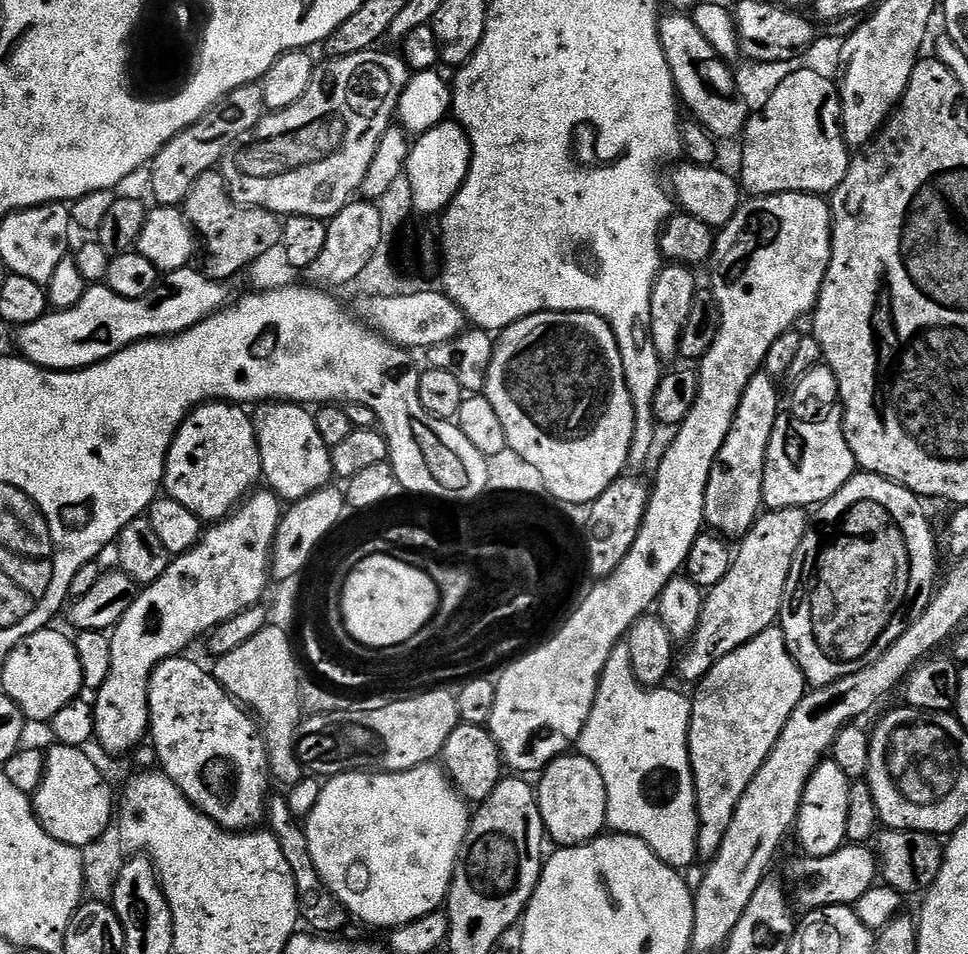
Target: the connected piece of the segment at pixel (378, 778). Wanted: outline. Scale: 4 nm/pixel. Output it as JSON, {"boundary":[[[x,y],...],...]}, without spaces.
{"boundary":[[[435,763],[420,764],[405,772],[374,772],[371,770],[357,770],[355,772],[339,772],[336,776],[327,777],[323,781],[317,804],[303,821],[306,842],[310,846],[310,858],[314,858],[314,866],[322,878],[322,882],[340,899],[349,917],[361,920],[372,928],[388,928],[395,930],[422,918],[431,912],[439,912],[445,907],[448,891],[452,885],[452,875],[458,862],[458,854],[462,850],[462,842],[468,833],[470,823],[470,808],[459,791],[453,787],[443,767]]]}

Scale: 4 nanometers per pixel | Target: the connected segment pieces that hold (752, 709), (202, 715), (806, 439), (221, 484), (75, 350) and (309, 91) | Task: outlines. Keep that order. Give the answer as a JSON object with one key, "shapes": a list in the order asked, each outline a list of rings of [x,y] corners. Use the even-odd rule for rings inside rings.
{"shapes":[[[[773,626],[726,654],[695,688],[696,696],[691,697],[688,757],[700,823],[696,855],[709,862],[718,854],[751,780],[774,750],[787,720],[805,696],[806,681],[796,659],[788,653],[783,632]]],[[[184,659],[163,660],[152,671],[150,678],[148,722],[156,764],[188,801],[219,828],[226,828],[229,832],[255,829],[259,825],[256,823],[265,819],[266,805],[270,799],[268,751],[264,737],[260,735],[255,719],[224,691],[211,671],[203,672],[194,661]]],[[[832,412],[825,420],[810,419],[793,414],[781,414],[776,418],[762,482],[765,509],[819,506],[838,494],[850,477],[856,475],[858,465],[844,437],[841,413]]],[[[205,402],[200,407],[194,408],[189,412],[187,418],[181,422],[180,428],[176,431],[175,438],[172,439],[172,445],[168,451],[168,460],[164,463],[163,491],[171,499],[178,501],[182,506],[186,506],[186,510],[190,510],[201,522],[215,522],[224,519],[225,516],[229,515],[257,487],[258,481],[261,479],[260,448],[256,444],[256,425],[253,417],[249,413],[247,416],[244,412],[247,411],[243,407],[227,402]]],[[[189,266],[167,273],[152,292],[133,300],[120,297],[107,286],[89,287],[85,291],[84,297],[74,306],[49,311],[42,318],[38,318],[38,322],[23,325],[15,333],[15,347],[17,349],[20,347],[18,352],[23,359],[40,368],[46,368],[53,372],[75,372],[77,368],[88,368],[92,364],[102,362],[113,356],[115,352],[129,348],[139,340],[175,336],[177,332],[185,332],[186,329],[193,328],[212,313],[220,311],[230,300],[227,290],[224,289],[227,287],[221,281],[208,280],[204,277],[203,271],[196,269],[195,272],[194,269],[195,267]]],[[[376,51],[334,56],[325,59],[325,64],[317,63],[302,98],[286,109],[261,116],[248,138],[253,140],[245,139],[244,148],[233,142],[224,149],[218,168],[237,204],[265,208],[280,218],[313,216],[327,222],[360,192],[379,140],[397,115],[400,95],[410,77],[410,69],[399,55]]]]}

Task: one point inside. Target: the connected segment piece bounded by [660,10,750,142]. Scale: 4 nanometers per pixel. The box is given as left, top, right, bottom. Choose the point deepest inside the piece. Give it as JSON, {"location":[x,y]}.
{"location":[705,85]}

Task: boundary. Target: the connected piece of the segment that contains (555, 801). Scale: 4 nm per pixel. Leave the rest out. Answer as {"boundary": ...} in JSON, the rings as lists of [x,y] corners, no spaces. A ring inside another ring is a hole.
{"boundary":[[[579,754],[559,756],[548,763],[539,779],[536,801],[540,804],[547,839],[551,843],[553,840],[553,845],[576,848],[605,831],[608,822],[606,782],[602,782],[602,774],[590,758]]]}

